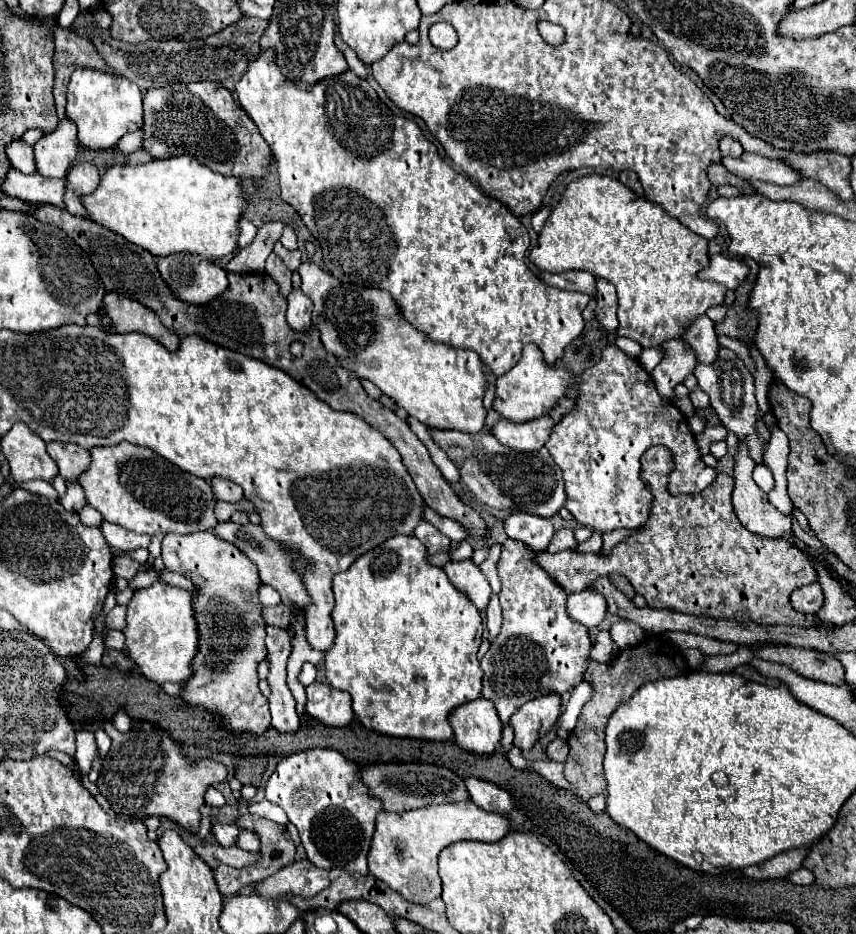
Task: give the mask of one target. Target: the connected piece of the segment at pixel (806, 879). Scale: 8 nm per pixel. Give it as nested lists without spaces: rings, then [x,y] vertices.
[[[800,868],[798,872],[794,870],[792,874],[788,874],[786,882],[792,882],[792,884],[812,884],[814,882],[814,874],[810,874],[810,870],[806,870],[806,868]]]

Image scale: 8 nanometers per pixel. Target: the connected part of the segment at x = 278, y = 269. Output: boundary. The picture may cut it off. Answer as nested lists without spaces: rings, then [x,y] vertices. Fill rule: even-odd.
[[[272,252],[268,256],[268,270],[266,270],[268,276],[272,276],[278,284],[280,284],[280,290],[284,296],[288,296],[288,292],[292,290],[292,282],[290,282],[290,276],[292,272],[286,268],[286,264]]]

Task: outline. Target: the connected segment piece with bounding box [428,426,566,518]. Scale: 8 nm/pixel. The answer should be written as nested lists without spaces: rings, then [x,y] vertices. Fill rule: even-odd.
[[[428,426],[428,434],[458,466],[462,482],[482,504],[500,510],[522,510],[542,518],[552,518],[564,506],[566,494],[562,470],[554,464],[546,448],[536,452],[516,452],[502,446],[490,432],[468,434],[458,430],[430,430]]]

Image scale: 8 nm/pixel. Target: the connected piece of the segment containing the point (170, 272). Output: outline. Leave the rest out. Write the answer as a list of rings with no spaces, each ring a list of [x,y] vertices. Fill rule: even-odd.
[[[172,254],[158,258],[158,270],[170,290],[186,302],[204,304],[226,290],[226,270],[194,254]]]

